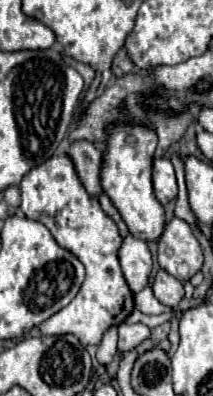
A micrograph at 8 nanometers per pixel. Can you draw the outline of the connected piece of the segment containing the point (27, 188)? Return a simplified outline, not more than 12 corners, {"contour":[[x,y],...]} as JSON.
{"contour":[[66,154],[30,170],[22,212],[86,268],[42,334],[100,344],[134,296],[122,236]]}

